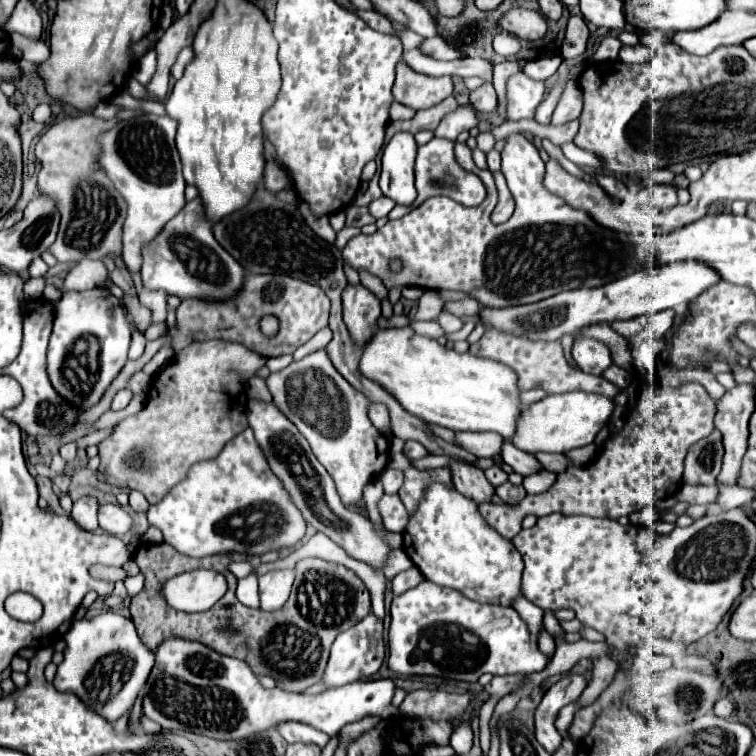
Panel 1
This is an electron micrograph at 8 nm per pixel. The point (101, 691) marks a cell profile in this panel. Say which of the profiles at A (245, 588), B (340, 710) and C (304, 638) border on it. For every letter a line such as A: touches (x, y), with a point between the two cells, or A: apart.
A: apart
B: touches (149, 672)
C: touches (137, 633)

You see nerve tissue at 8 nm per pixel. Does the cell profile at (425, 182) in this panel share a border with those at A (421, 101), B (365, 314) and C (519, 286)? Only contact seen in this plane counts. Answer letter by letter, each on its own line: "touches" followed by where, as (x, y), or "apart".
A: apart
B: apart
C: touches (455, 199)

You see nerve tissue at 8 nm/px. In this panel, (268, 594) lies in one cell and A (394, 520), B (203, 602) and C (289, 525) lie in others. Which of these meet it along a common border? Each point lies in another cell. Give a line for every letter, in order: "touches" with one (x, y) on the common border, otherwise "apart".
A: apart
B: apart
C: apart

